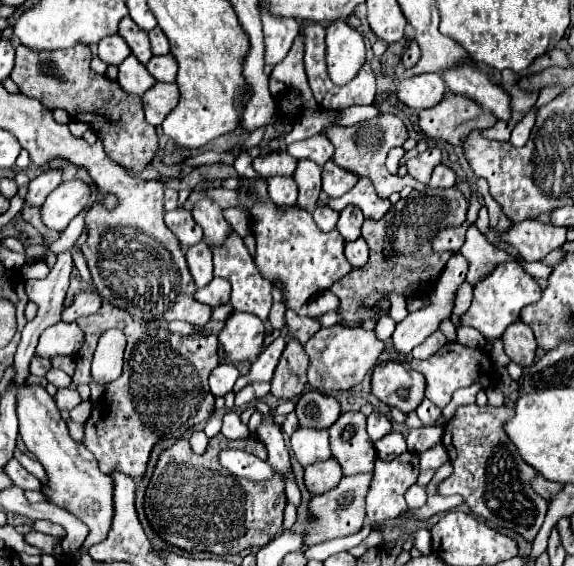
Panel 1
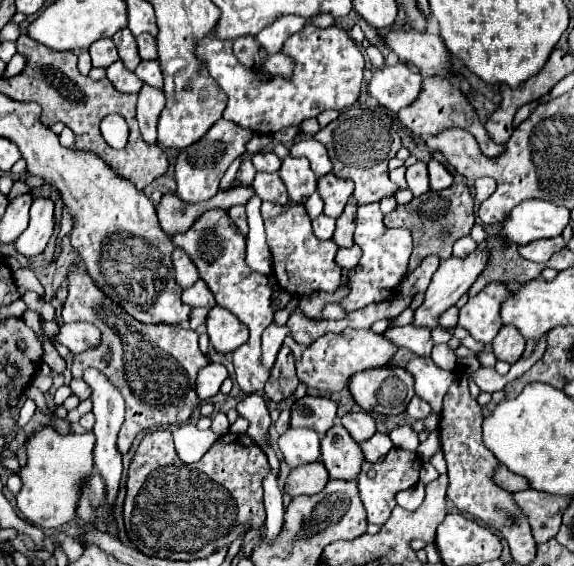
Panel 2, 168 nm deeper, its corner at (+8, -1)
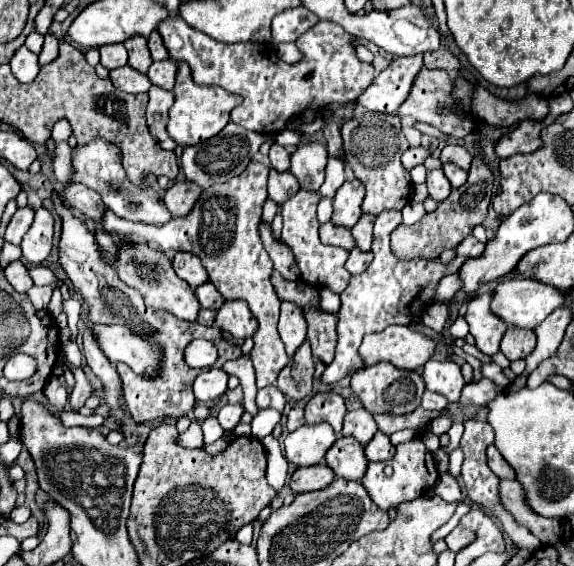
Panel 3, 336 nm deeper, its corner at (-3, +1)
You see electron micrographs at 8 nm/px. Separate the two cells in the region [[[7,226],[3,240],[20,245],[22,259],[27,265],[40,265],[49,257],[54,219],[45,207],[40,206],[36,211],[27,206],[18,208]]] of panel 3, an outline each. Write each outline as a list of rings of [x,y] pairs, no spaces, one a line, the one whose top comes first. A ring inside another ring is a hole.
[[[30,207],[18,208],[14,216],[11,217],[9,225],[7,225],[3,240],[12,243],[12,245],[20,245],[24,234],[28,232],[29,226],[32,225],[34,215],[35,211]]]
[[[40,206],[35,211],[32,225],[20,242],[22,259],[27,265],[40,265],[49,257],[53,246],[53,229],[54,219],[51,213]]]

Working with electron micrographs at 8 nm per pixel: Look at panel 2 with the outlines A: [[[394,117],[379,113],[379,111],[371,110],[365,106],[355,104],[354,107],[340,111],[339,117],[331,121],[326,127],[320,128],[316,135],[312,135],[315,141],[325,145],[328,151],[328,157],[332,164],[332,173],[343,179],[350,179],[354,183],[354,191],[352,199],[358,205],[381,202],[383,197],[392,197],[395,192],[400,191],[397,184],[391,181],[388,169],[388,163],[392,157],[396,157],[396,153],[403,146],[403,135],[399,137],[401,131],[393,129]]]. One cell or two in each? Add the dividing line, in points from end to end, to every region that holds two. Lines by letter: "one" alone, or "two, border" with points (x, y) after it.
A: one

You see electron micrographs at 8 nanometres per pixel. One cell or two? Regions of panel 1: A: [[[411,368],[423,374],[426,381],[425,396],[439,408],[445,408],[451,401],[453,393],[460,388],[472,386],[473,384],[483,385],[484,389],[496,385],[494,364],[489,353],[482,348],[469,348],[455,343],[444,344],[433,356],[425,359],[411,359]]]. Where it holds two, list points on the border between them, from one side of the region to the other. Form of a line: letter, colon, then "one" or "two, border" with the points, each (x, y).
A: one

